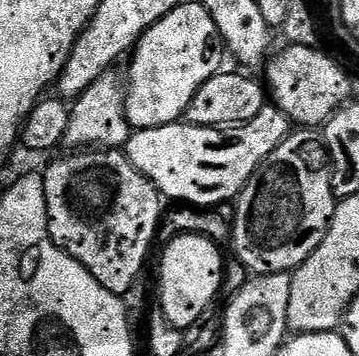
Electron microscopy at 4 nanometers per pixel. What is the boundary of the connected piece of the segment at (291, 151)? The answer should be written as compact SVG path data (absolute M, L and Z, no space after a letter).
M298 129L265 159L242 186L234 207L234 251L254 275L293 273L330 228L336 200L330 176L330 154L313 130Z

